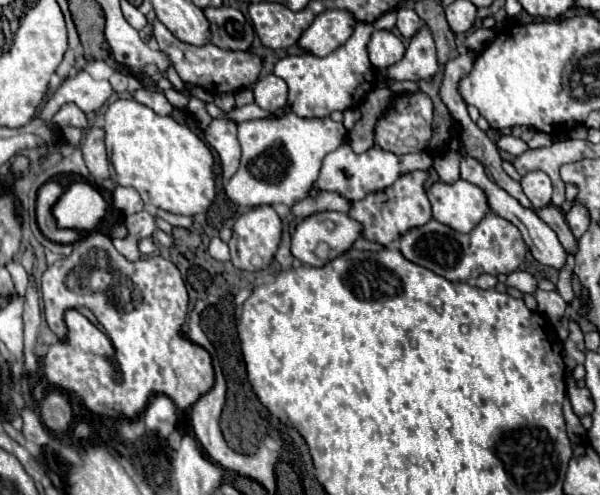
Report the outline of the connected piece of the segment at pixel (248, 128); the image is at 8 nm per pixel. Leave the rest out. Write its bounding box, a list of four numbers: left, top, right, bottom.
[226,113,346,207]

